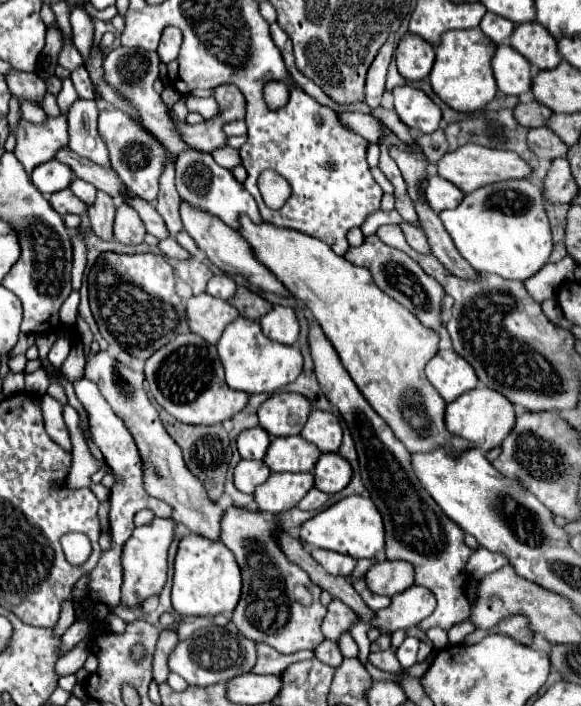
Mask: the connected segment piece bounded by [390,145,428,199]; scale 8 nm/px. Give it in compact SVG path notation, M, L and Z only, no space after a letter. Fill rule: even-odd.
M418 145L412 147L412 153L404 153L400 149L392 149L390 155L398 163L398 167L400 167L400 171L402 171L402 175L404 175L404 179L408 183L408 191L410 191L412 199L416 199L418 197L416 185L418 185L420 179L426 179L426 165L428 165L426 157L422 155Z

